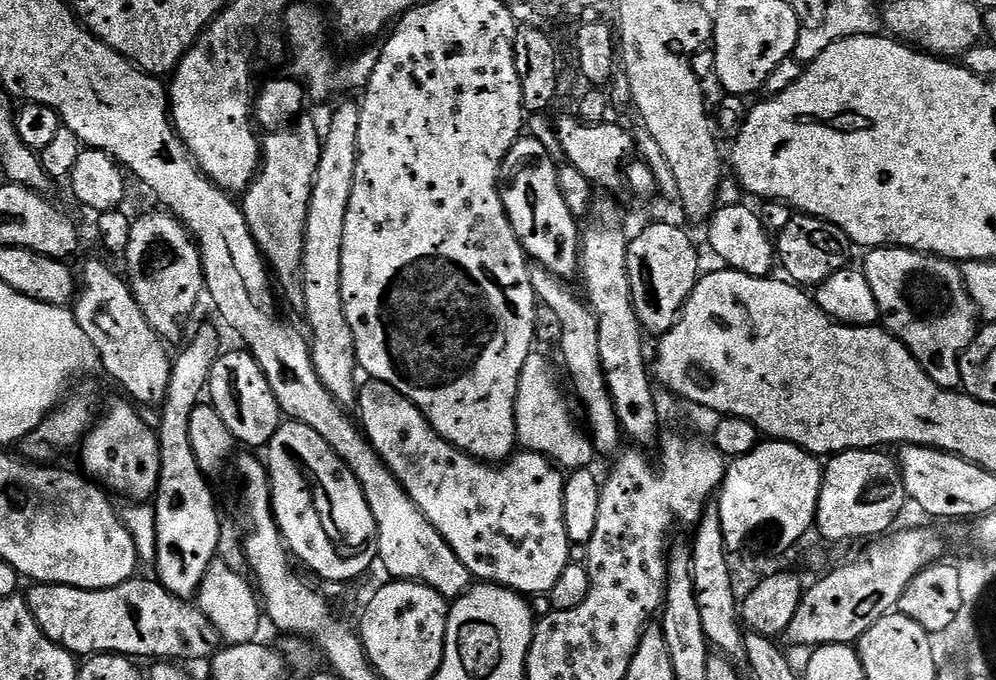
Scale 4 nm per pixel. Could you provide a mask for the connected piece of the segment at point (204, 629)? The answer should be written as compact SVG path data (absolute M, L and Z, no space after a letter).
M133 578L122 582L116 588L103 588L102 590L86 590L85 588L75 588L69 584L38 584L33 583L32 589L26 593L28 601L28 609L34 614L34 618L38 622L38 626L43 630L55 644L62 645L66 651L75 654L80 658L88 658L93 654L115 654L117 656L127 656L129 658L141 658L140 656L156 656L152 658L179 658L184 660L204 660L211 661L212 657L222 647L222 637L218 629L214 626L214 622L210 622L210 618L195 603L185 602L180 597L175 596L172 592L167 592L159 579L140 580L141 578Z

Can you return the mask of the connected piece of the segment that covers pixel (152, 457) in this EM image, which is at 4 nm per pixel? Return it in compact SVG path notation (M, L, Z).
M131 403L128 404L116 404L105 416L103 413L81 439L78 453L84 463L83 471L109 493L117 492L125 496L128 502L148 502L155 497L164 470L160 437L157 429L153 425L151 428L135 412L137 409Z

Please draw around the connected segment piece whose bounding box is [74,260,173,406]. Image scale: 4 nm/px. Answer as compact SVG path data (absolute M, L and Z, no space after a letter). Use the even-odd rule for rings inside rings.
M100 260L86 261L84 269L78 272L74 311L78 326L94 342L102 368L104 364L105 370L133 396L131 399L137 405L163 405L170 386L173 357L168 356L169 345L150 326L146 314L142 314L127 279Z

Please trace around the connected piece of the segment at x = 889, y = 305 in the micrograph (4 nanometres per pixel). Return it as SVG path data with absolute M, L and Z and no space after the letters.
M873 248L865 256L862 271L870 290L874 290L883 327L903 340L938 387L959 389L960 359L978 331L976 304L966 290L961 265L912 248Z

